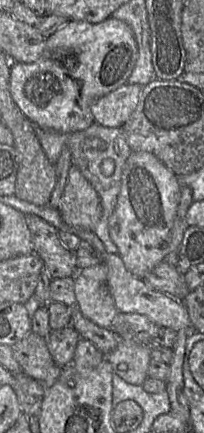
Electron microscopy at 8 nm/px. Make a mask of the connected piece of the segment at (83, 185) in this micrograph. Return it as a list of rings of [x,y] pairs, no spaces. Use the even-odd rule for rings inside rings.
[[[75,165],[69,169],[57,211],[65,224],[83,230],[94,231],[101,217],[99,195]]]

